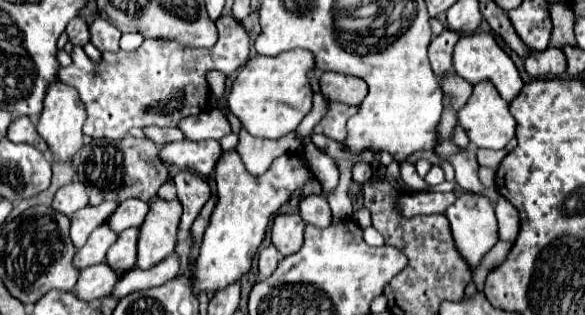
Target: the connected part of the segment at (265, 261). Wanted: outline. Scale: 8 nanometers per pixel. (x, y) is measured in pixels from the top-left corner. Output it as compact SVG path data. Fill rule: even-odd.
M270 245L270 247L262 249L262 253L260 253L260 257L258 257L260 279L266 279L266 277L270 277L270 275L276 271L276 267L278 267L278 261L280 261L280 253L278 253L278 249L276 249L274 245Z

